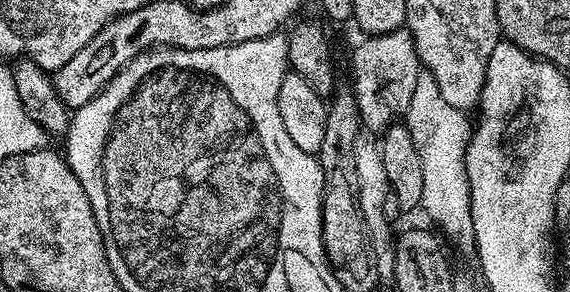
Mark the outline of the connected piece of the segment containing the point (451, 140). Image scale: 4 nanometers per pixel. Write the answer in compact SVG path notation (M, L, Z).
M422 69L419 81L415 81L415 93L411 93L411 105L403 116L403 122L411 133L411 141L415 141L415 149L419 153L419 165L423 165L421 207L441 226L440 234L446 240L454 239L472 248L475 240L472 213L469 211L468 173L465 171L465 149L469 143L471 123L465 117L464 110L443 101L435 77Z

